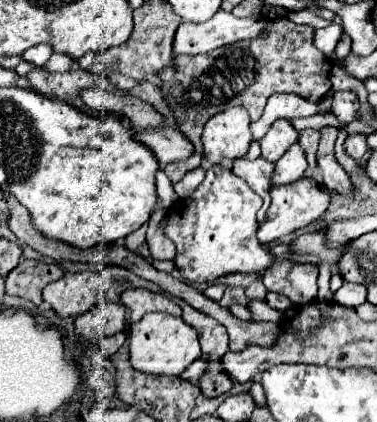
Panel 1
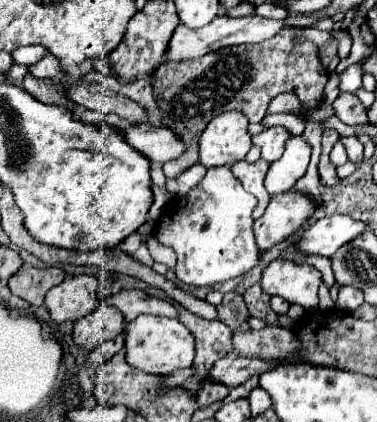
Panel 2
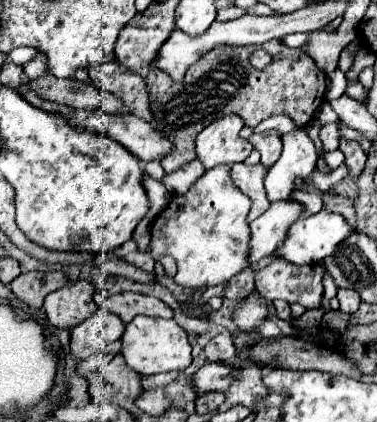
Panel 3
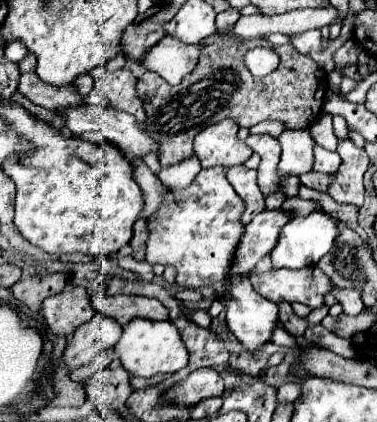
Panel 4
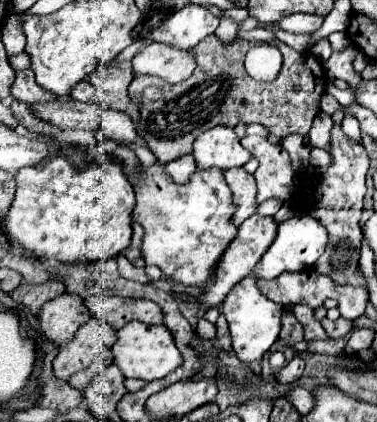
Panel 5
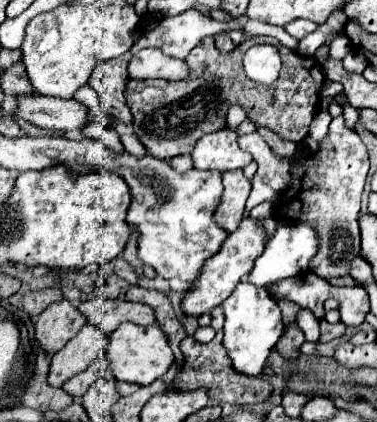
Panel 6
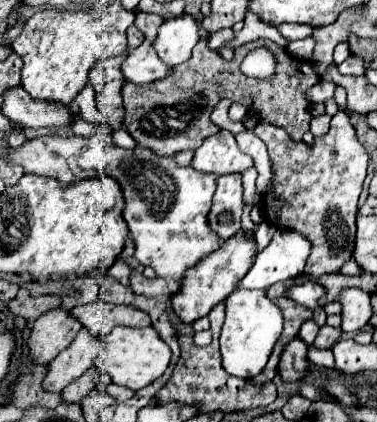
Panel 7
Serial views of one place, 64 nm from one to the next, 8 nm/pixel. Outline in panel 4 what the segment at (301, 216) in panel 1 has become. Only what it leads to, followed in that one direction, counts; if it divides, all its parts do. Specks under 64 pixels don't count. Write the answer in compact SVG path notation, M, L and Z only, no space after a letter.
M264 210L248 226L244 226L244 234L234 252L228 278L248 274L258 260L268 256L268 252L272 252L272 244L276 244L276 236L280 236L280 228L288 220L290 216L282 210Z

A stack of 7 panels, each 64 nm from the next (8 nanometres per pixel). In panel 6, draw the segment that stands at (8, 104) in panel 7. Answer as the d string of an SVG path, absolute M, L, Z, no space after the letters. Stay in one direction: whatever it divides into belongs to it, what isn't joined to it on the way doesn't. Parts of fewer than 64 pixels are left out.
M32 94L16 96L14 114L46 130L80 130L88 122L86 108L76 100L44 98Z

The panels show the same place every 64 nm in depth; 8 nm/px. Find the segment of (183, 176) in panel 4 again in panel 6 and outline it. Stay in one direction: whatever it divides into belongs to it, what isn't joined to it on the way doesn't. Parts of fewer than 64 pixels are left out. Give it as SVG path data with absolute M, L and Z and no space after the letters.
M190 154L174 156L170 162L172 162L172 168L176 168L178 172L186 172L186 170L192 168L192 158L190 158Z

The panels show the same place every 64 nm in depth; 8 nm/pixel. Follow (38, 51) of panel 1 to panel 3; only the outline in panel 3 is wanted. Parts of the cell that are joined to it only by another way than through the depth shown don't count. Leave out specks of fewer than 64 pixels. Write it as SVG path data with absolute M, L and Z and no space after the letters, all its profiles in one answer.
M20 46L20 48L12 48L10 52L8 52L8 56L10 56L10 62L14 62L14 64L26 64L32 56L36 56L38 52L34 50L34 48L28 48L28 46Z

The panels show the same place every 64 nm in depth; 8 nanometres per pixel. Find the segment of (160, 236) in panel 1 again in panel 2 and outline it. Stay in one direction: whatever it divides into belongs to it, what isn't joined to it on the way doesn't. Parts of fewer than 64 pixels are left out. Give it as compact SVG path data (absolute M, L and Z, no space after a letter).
M150 236L150 238L148 238L148 250L150 250L154 262L162 262L162 264L166 264L170 270L174 270L174 266L176 266L176 254L172 252L172 248L164 248L162 244L156 244L154 236Z

